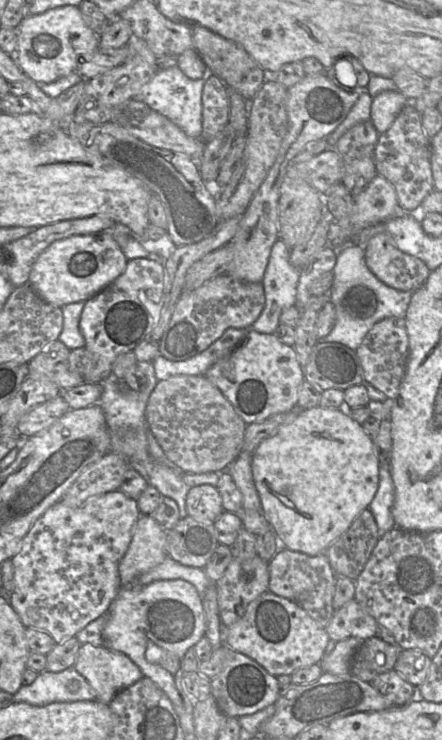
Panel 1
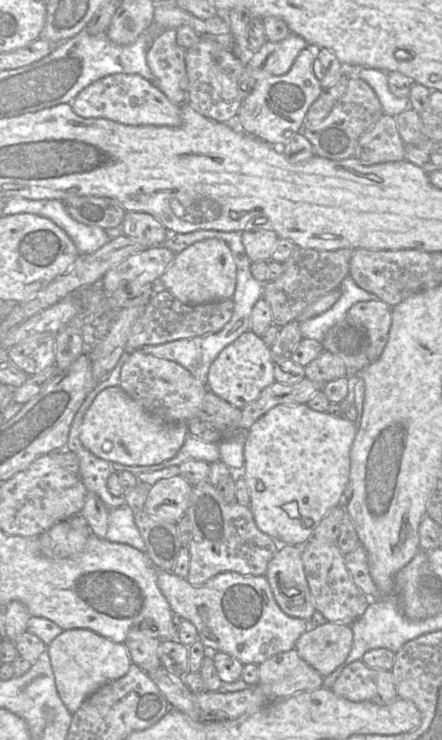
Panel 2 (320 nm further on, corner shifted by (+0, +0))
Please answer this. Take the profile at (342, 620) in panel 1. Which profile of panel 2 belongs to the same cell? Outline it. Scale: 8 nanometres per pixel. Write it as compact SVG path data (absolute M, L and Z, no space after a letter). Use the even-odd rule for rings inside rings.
M313 534L301 547L304 571L316 610L328 622L351 625L364 614L371 600L353 582L345 565L345 555L337 543L321 541L313 538Z

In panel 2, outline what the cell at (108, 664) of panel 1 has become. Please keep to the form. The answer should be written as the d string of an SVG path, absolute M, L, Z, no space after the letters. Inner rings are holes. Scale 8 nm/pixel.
M84 628L63 630L48 646L58 694L73 715L102 686L127 674L132 660L123 643L115 643Z

